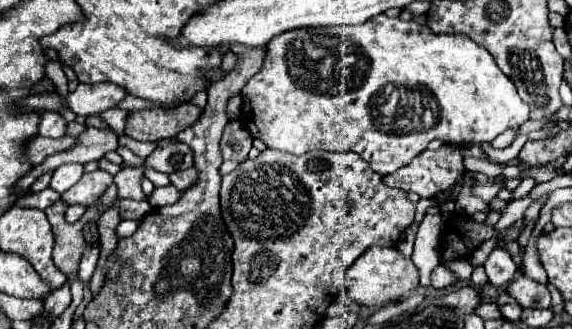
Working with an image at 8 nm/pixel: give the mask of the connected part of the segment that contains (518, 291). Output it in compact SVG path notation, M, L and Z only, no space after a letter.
M518 277L518 279L510 281L506 287L506 293L510 297L514 297L522 309L526 309L526 307L532 307L532 309L550 307L550 293L548 293L546 285L534 283L528 277Z

